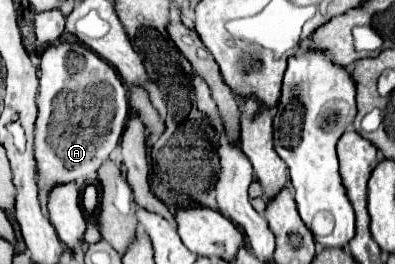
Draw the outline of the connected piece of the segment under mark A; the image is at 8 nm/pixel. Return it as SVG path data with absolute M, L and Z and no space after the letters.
M58 42L40 56L40 90L34 148L40 194L48 196L54 184L94 180L100 164L118 146L130 116L128 88L116 70L80 42Z

